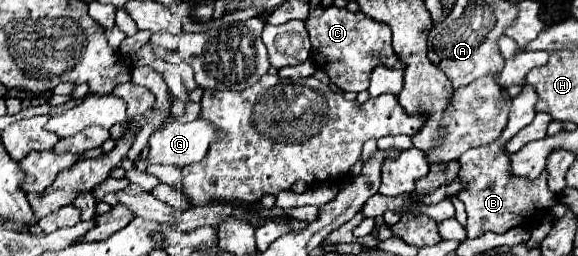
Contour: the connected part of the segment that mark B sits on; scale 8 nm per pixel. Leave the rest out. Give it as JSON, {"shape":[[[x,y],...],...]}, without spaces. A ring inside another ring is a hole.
{"shape":[[[524,85],[522,93],[512,99],[512,111],[506,129],[502,135],[484,147],[478,149],[468,149],[462,153],[458,159],[462,169],[460,169],[460,179],[464,183],[464,189],[456,195],[464,205],[468,213],[468,223],[466,223],[466,235],[468,239],[476,239],[488,231],[492,233],[506,233],[508,229],[526,223],[530,217],[544,217],[548,221],[556,221],[552,215],[552,207],[560,201],[560,195],[550,191],[548,187],[548,171],[542,171],[536,179],[528,177],[518,177],[512,173],[512,163],[510,163],[510,153],[504,151],[504,145],[526,125],[532,123],[536,115],[536,93],[530,89],[530,85]]]}

